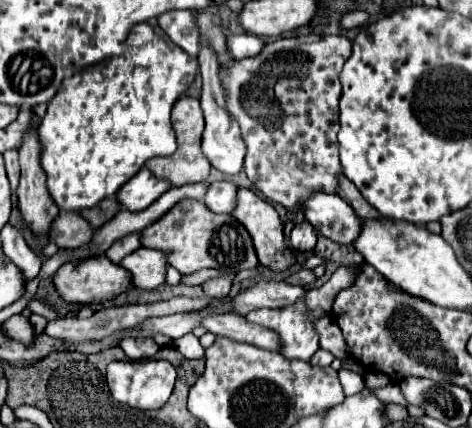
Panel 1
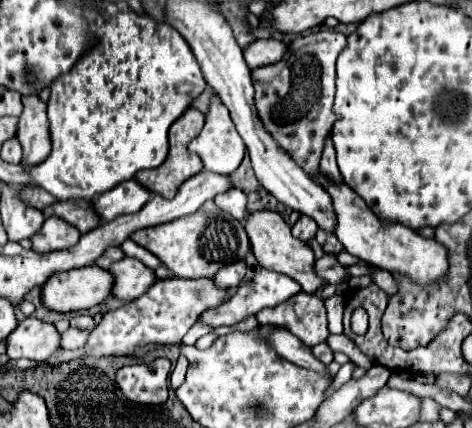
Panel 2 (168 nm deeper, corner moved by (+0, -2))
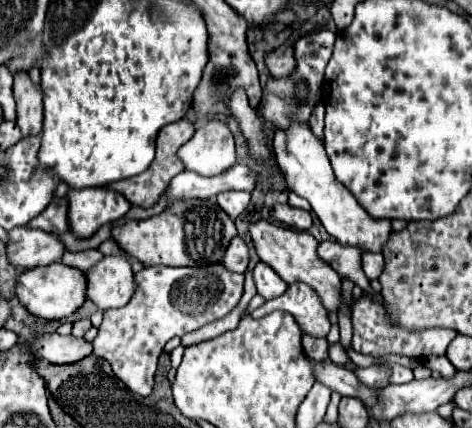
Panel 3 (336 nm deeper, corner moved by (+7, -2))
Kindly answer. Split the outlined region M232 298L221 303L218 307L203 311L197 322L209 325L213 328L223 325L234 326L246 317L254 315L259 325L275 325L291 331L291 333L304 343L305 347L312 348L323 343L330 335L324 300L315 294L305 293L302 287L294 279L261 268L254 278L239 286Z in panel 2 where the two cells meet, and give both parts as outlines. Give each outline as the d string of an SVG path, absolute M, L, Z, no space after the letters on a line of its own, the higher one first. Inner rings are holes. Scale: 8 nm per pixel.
M261 268L258 273L256 272L251 281L239 286L237 289L236 294L234 294L232 298L229 298L229 300L226 300L225 303L203 311L201 315L199 315L197 322L206 323L206 325L213 328L222 327L223 325L234 326L240 323L240 321L244 321L246 317L250 317L250 315L255 316L258 311L266 308L276 307L276 305L284 303L284 301L287 301L287 299L290 299L299 291L303 291L302 287L297 281L294 281L294 279L276 273L276 271L268 271L264 268Z
M299 291L276 305L258 311L255 317L259 325L275 325L291 331L304 343L305 347L312 348L323 343L330 335L324 300L315 294Z

